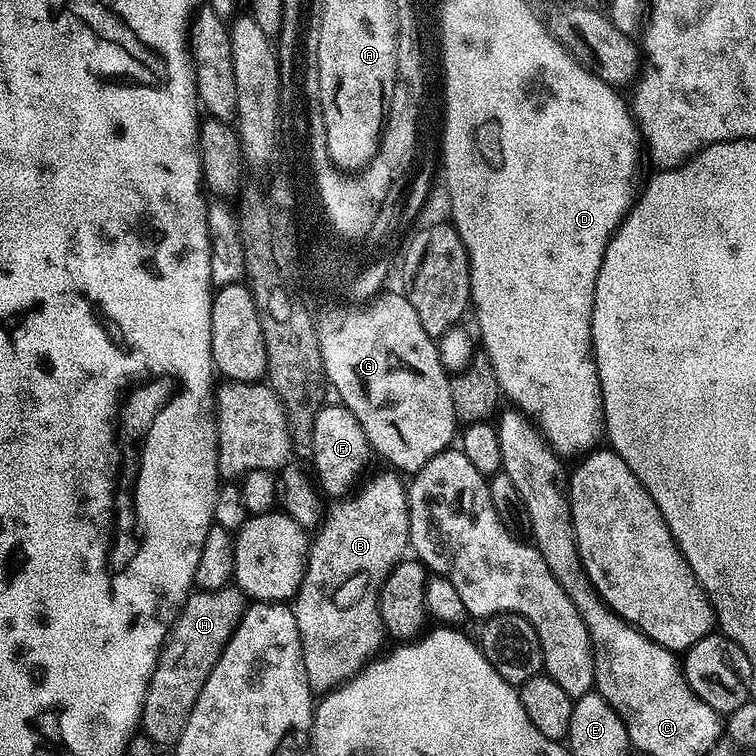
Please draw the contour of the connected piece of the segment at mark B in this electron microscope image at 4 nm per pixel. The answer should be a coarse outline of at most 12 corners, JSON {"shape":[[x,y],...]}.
{"shape":[[395,471],[327,509],[294,597],[316,694],[386,641],[410,548]]}

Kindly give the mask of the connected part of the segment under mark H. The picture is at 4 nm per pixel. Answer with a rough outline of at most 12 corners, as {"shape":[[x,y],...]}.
{"shape":[[235,586],[193,591],[140,711],[172,746],[244,617]]}

